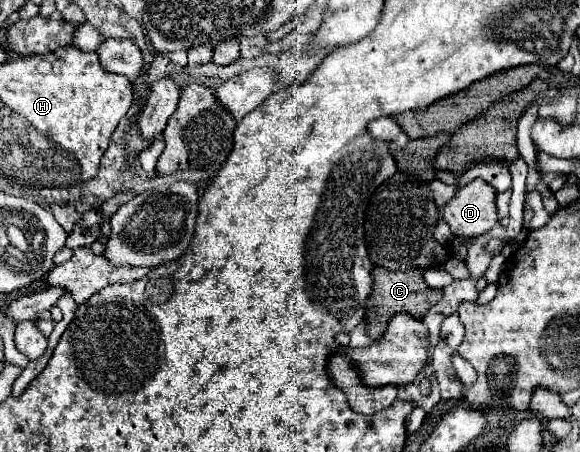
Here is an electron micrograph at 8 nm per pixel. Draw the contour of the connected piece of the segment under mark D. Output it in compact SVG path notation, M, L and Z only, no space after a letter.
M474 179L458 187L454 197L438 209L440 219L450 225L456 237L476 237L490 231L496 223L496 189L484 179Z

